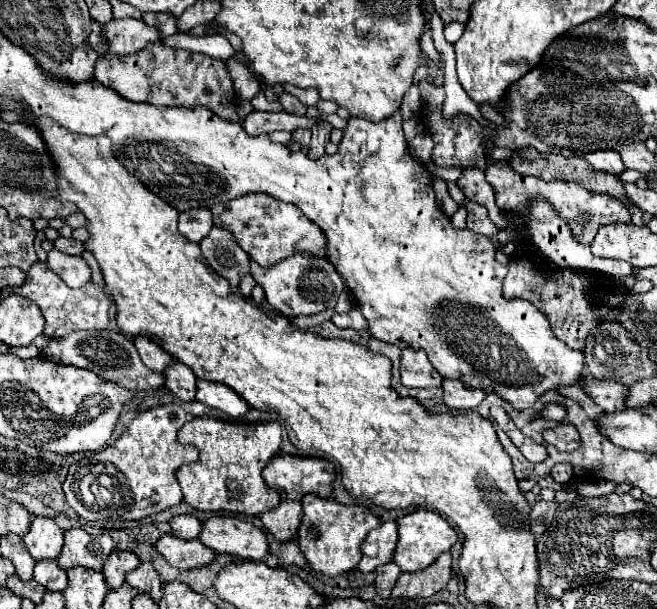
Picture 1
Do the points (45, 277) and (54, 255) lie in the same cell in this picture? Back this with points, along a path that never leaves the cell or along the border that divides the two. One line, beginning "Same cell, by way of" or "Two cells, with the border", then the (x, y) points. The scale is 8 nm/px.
Two cells, with the border (46, 261), (49, 268), (52, 268), (53, 272), (56, 272), (61, 277), (61, 280), (67, 283), (69, 288), (82, 288), (87, 282), (91, 281)

